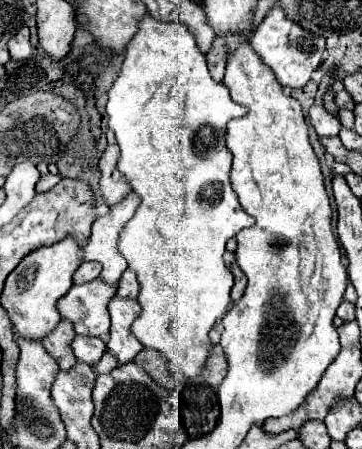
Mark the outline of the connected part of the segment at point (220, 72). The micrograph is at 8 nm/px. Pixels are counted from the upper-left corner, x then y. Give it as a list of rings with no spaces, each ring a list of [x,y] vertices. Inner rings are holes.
[[[219,35],[215,39],[211,51],[207,53],[207,65],[209,65],[211,77],[221,81],[223,75],[225,75],[225,65],[227,65],[227,53],[225,53],[225,39],[223,39],[223,35]]]

